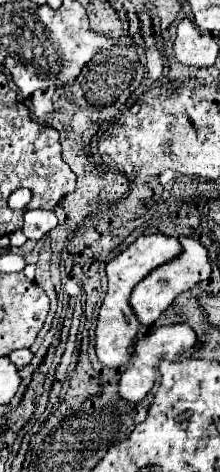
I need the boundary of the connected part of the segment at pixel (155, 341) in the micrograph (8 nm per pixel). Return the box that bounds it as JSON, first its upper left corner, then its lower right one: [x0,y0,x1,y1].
[118,324,196,402]

